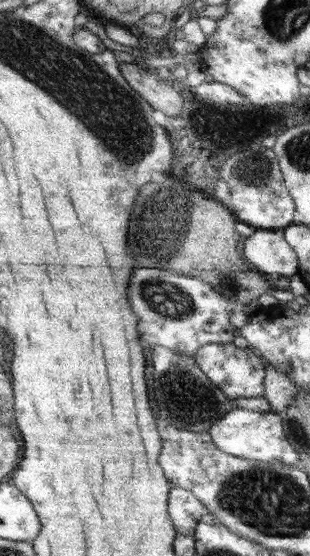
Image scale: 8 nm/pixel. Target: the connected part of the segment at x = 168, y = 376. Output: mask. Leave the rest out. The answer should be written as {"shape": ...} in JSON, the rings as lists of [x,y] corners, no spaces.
{"shape":[[[161,345],[152,347],[153,384],[149,385],[151,405],[155,407],[155,415],[179,429],[205,433],[227,413],[235,409],[245,409],[262,413],[275,413],[265,397],[257,398],[229,398],[222,389],[215,385],[210,377],[199,367],[194,356],[179,355]]]}

